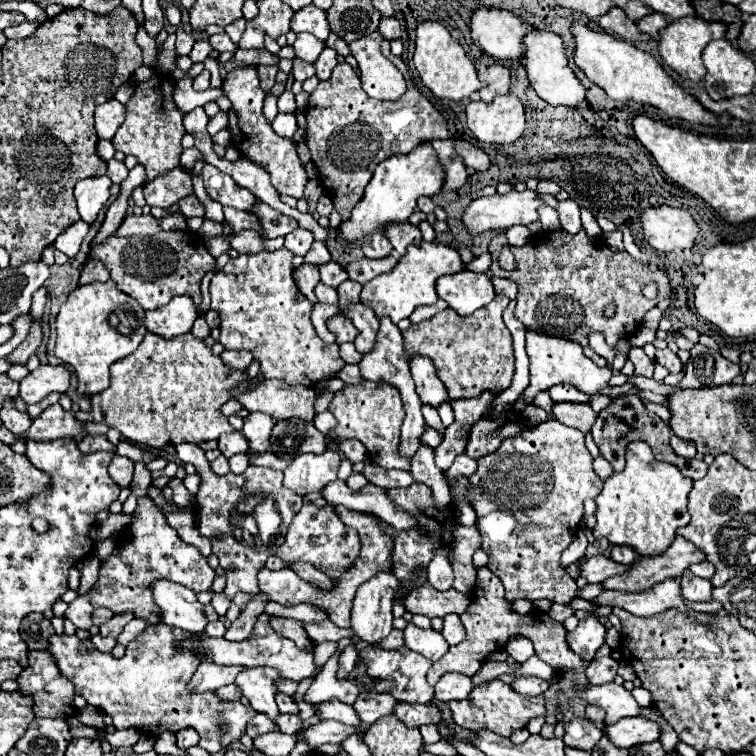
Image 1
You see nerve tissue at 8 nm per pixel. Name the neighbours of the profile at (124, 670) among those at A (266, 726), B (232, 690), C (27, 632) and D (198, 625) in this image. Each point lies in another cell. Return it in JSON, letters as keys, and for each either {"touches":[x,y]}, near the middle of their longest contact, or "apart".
{"A":{"touches":[249,722]},"B":{"touches":[224,699]},"C":{"touches":[48,641]},"D":{"touches":[175,627]}}

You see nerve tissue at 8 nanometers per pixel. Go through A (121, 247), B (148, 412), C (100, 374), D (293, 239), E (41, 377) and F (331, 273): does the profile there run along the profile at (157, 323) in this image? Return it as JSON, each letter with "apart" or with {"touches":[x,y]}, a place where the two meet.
{"A":{"touches":[174,297]},"B":{"touches":[169,338]},"C":{"touches":[144,323]},"D":"apart","E":"apart","F":"apart"}

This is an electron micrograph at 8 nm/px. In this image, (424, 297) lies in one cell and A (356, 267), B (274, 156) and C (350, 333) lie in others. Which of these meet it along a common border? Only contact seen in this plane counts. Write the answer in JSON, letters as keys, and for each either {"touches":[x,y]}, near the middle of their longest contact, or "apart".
{"A":{"touches":[383,273]},"B":"apart","C":"apart"}

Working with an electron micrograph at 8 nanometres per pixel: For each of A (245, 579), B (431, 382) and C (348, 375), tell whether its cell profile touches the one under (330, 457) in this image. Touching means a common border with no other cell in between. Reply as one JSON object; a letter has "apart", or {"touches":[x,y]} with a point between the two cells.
{"A":{"touches":[288,487]},"B":"apart","C":"apart"}

